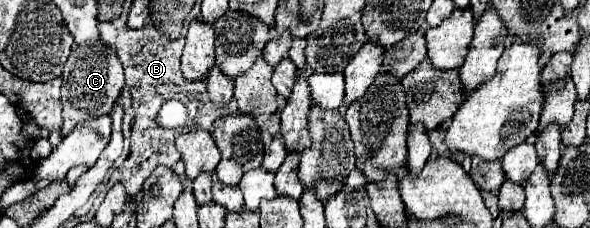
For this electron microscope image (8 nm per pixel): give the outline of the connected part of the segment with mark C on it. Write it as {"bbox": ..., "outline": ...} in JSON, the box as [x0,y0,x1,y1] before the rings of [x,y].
{"bbox":[61,41,125,137],"outline":[[[103,41],[97,43],[81,43],[81,47],[73,47],[63,73],[61,73],[61,101],[63,106],[63,124],[61,136],[65,137],[73,127],[93,115],[105,115],[111,111],[113,103],[117,101],[125,79],[123,79],[123,65],[117,53],[105,45]]]}

